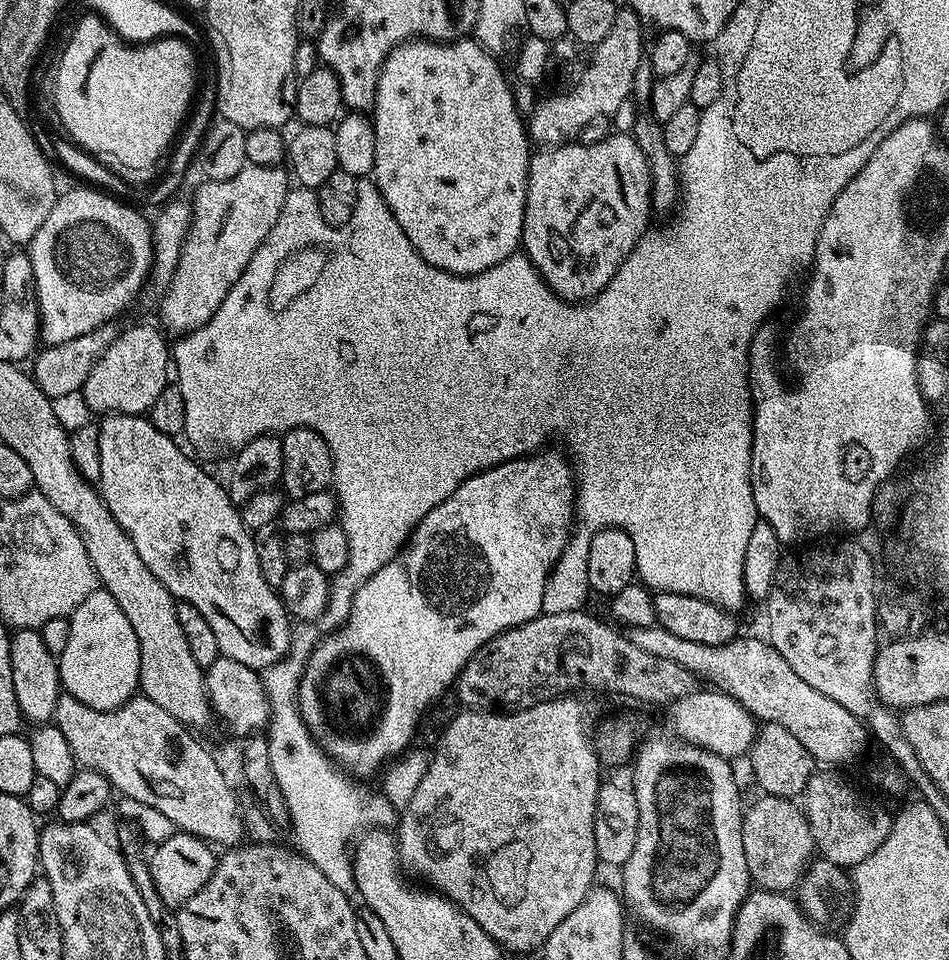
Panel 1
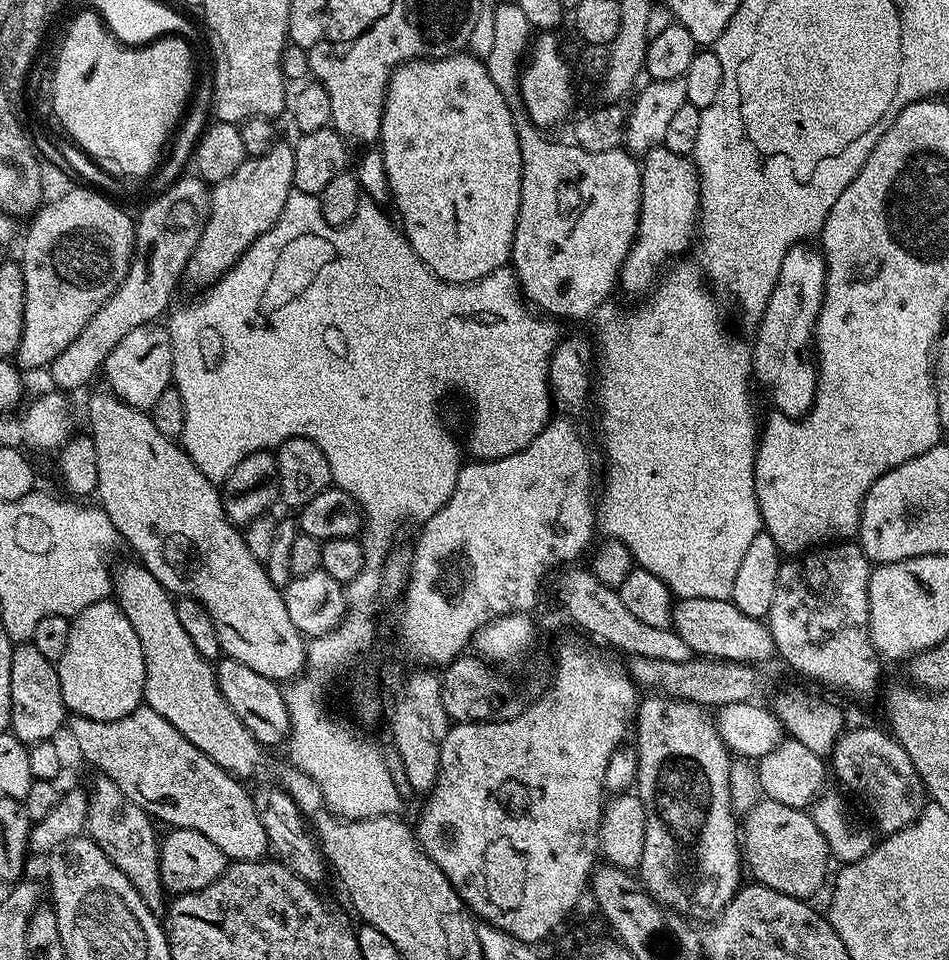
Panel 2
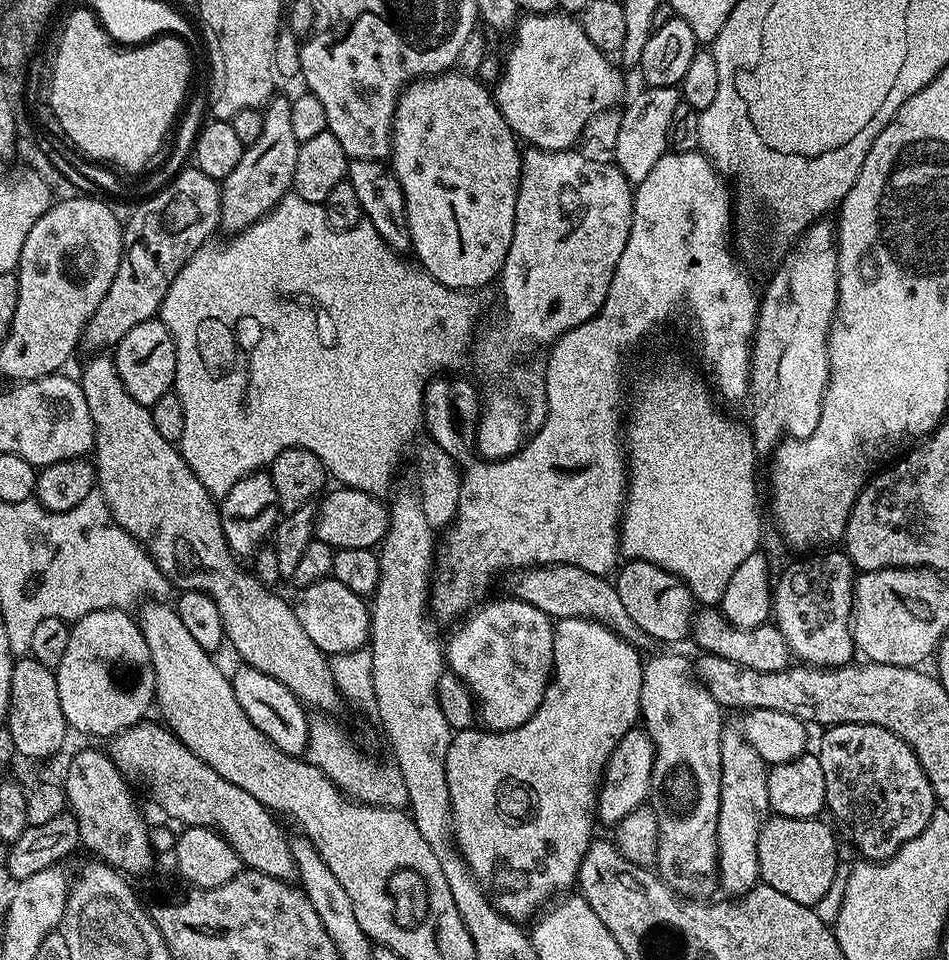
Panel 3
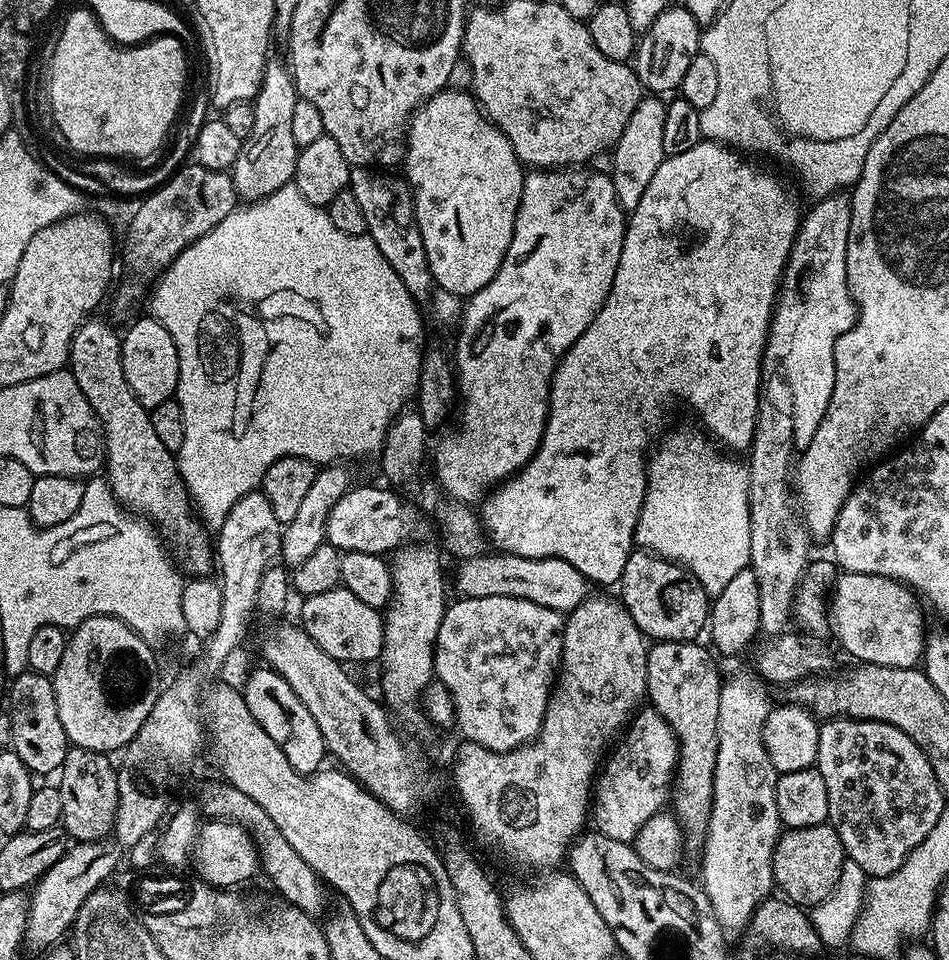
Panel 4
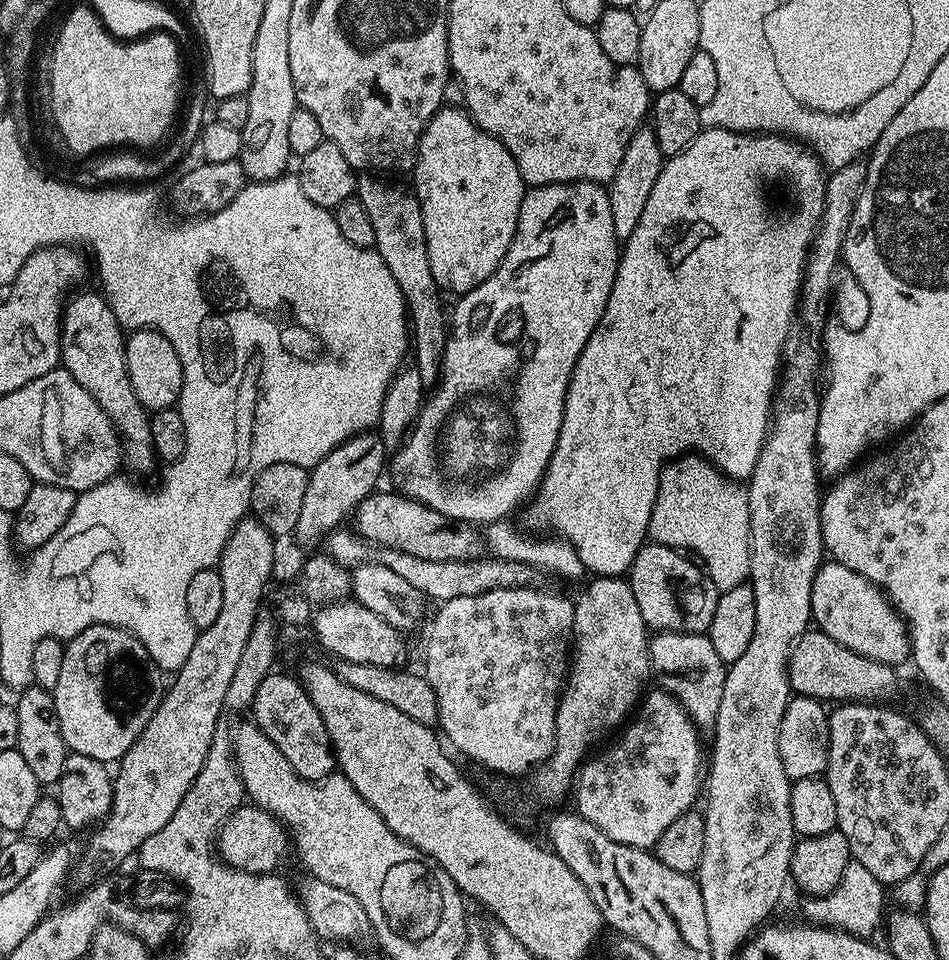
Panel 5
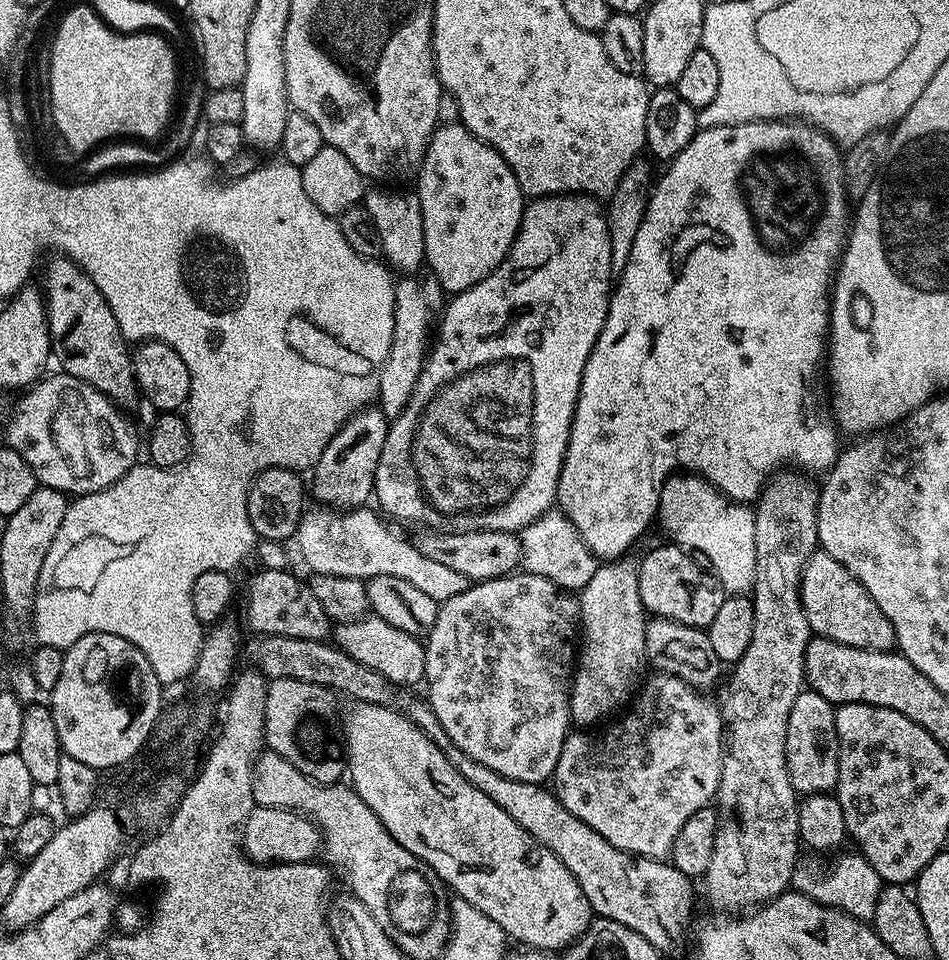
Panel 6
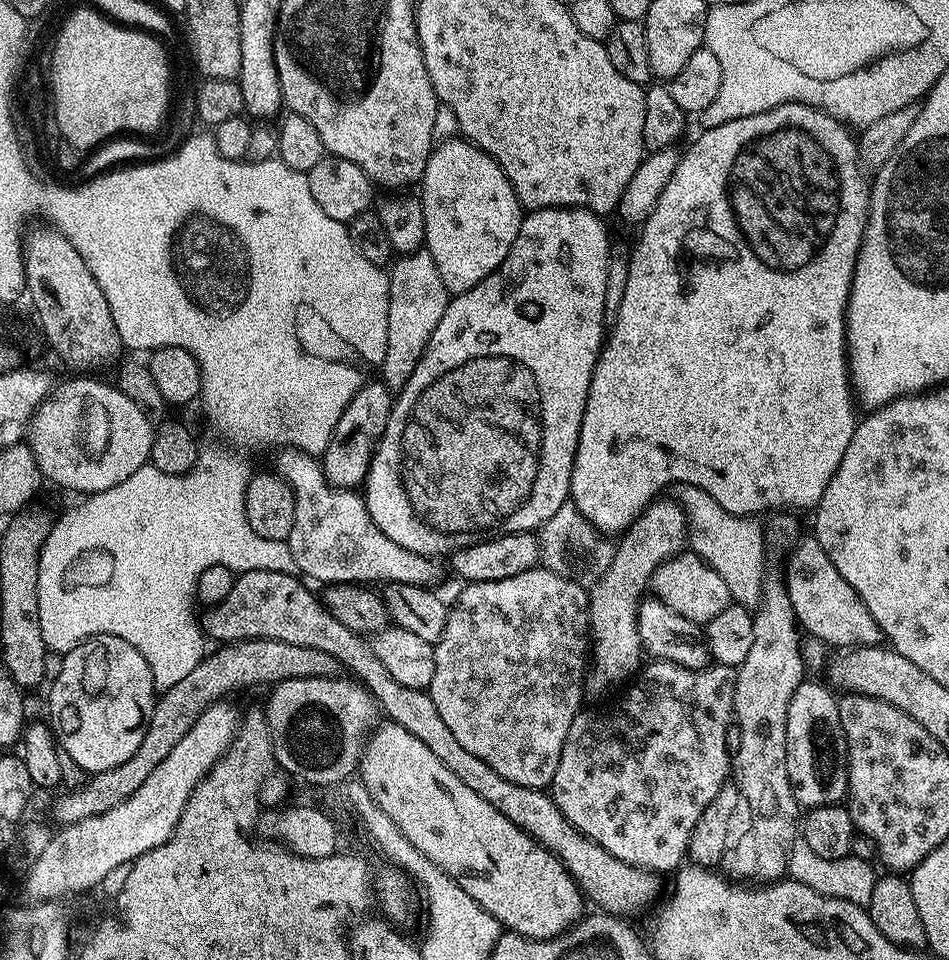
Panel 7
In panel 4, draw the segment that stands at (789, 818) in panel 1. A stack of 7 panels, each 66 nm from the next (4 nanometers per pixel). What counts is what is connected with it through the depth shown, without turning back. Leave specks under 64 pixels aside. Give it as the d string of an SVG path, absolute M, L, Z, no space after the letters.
M831 824L787 829L781 833L772 859L775 885L792 903L811 908L833 892L845 859L841 838Z

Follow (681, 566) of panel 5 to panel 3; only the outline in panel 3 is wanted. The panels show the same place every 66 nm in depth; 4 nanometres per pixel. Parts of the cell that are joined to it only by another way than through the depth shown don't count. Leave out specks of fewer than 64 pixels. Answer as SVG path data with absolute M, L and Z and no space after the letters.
M629 559L624 563L615 573L614 583L626 614L630 614L630 618L634 618L636 625L653 641L665 640L668 643L665 645L672 646L675 640L687 637L692 630L692 617L698 611L698 601L687 584L654 562Z

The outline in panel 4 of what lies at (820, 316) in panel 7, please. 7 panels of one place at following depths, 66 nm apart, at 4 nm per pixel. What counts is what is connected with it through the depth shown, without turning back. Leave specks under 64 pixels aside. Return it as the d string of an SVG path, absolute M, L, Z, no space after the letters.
M713 143L711 148L712 156L665 156L662 166L658 166L653 180L650 181L650 186L646 186L642 193L642 202L638 202L638 206L631 209L624 230L622 258L618 258L618 274L614 274L614 286L610 286L610 294L594 322L586 326L574 346L566 349L564 357L556 366L555 374L552 375L548 390L548 422L536 455L515 476L509 476L503 481L502 486L493 487L479 509L478 516L482 521L483 531L491 543L492 540L496 543L493 545L499 551L539 560L562 558L570 562L570 566L577 568L593 585L619 585L622 570L626 570L626 558L630 558L636 544L638 514L642 510L648 485L648 457L653 447L652 435L663 426L668 407L675 400L688 400L689 406L700 415L701 422L705 424L703 427L725 449L751 448L760 401L760 367L764 364L768 327L772 321L772 309L776 307L776 294L780 291L784 267L794 238L800 231L802 207L800 208L800 200L796 197L797 189L787 188L770 169L755 164L752 161L755 159L741 154L735 148L729 148L726 144Z

